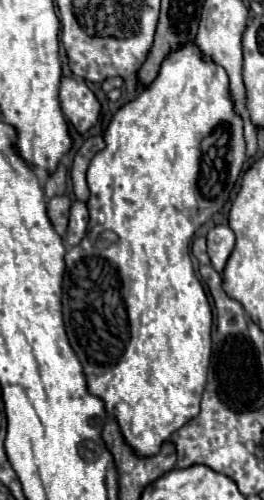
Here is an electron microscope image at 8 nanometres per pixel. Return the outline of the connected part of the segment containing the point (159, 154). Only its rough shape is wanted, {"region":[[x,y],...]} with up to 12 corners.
{"region":[[183,43],[87,171],[63,319],[137,455],[199,413],[195,231],[245,165]]}

